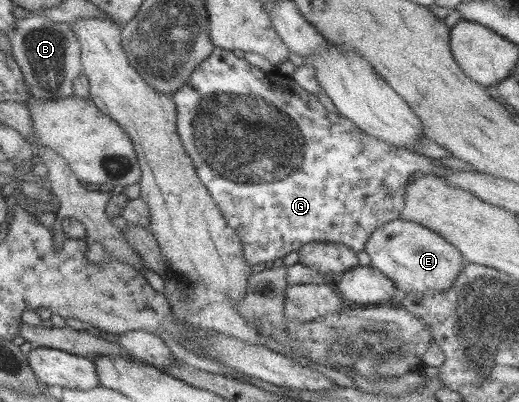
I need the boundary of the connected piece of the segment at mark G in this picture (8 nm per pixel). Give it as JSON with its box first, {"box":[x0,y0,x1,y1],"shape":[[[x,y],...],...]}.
{"box":[170,47,451,269],"shape":[[[216,47],[211,55],[191,72],[187,83],[170,96],[177,106],[177,133],[181,138],[181,143],[187,154],[191,156],[201,183],[206,186],[209,194],[219,206],[227,224],[239,235],[247,263],[256,269],[261,268],[267,261],[275,261],[275,259],[285,257],[291,251],[299,252],[302,245],[311,242],[341,243],[353,251],[363,251],[367,240],[375,229],[401,217],[401,210],[405,208],[404,192],[410,175],[415,171],[421,171],[423,174],[435,174],[436,176],[451,173],[449,167],[443,167],[439,162],[433,161],[433,158],[417,154],[413,150],[399,149],[391,143],[385,143],[385,141],[379,141],[377,137],[365,133],[363,129],[355,125],[355,122],[347,119],[344,115],[335,111],[328,111],[318,102],[317,94],[305,91],[291,77],[278,72],[259,69],[249,64],[245,58],[235,57],[233,52],[219,47]]]}

